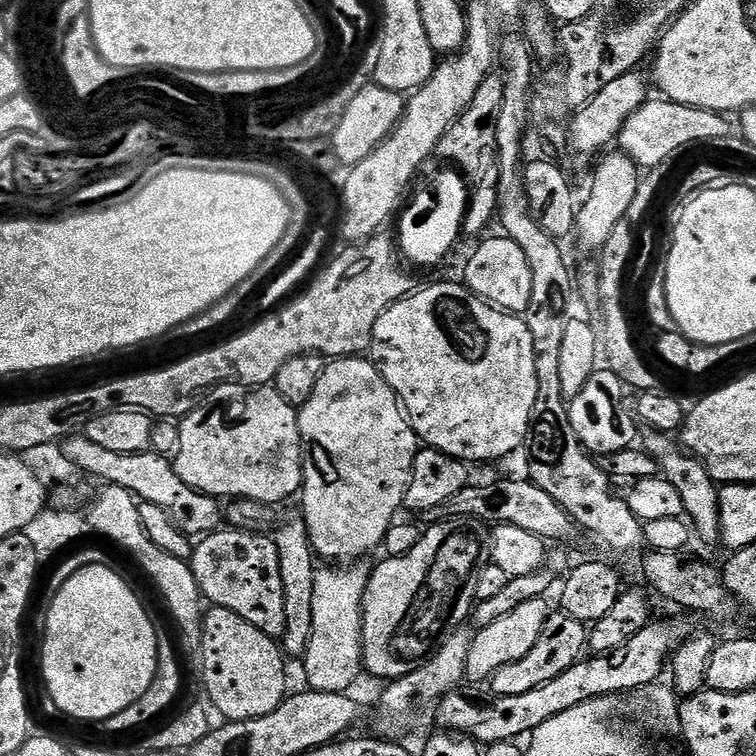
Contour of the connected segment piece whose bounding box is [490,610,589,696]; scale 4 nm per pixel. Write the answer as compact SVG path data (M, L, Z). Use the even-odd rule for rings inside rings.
M556 610L549 615L546 626L542 626L542 634L538 642L534 642L534 647L530 654L525 654L518 658L518 662L510 662L502 666L492 675L490 681L490 692L493 696L509 696L510 694L527 694L530 690L538 690L550 678L558 678L570 666L574 666L577 660L585 655L588 648L589 629L586 624L574 618L570 613L563 610Z

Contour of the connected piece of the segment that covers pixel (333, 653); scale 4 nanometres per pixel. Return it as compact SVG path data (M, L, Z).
M352 562L347 566L324 566L316 573L314 582L314 630L310 638L310 646L302 657L304 676L308 679L307 687L314 692L343 692L362 676L362 661L364 658L364 591L368 585L369 569L363 568L363 563Z

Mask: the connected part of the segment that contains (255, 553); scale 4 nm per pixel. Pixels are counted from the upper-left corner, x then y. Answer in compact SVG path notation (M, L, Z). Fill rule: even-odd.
M217 530L208 533L193 547L190 565L203 599L209 605L225 608L238 618L246 618L250 626L258 626L262 634L283 637L286 630L286 594L282 594L282 570L278 570L278 550L271 535L259 536L256 530Z

